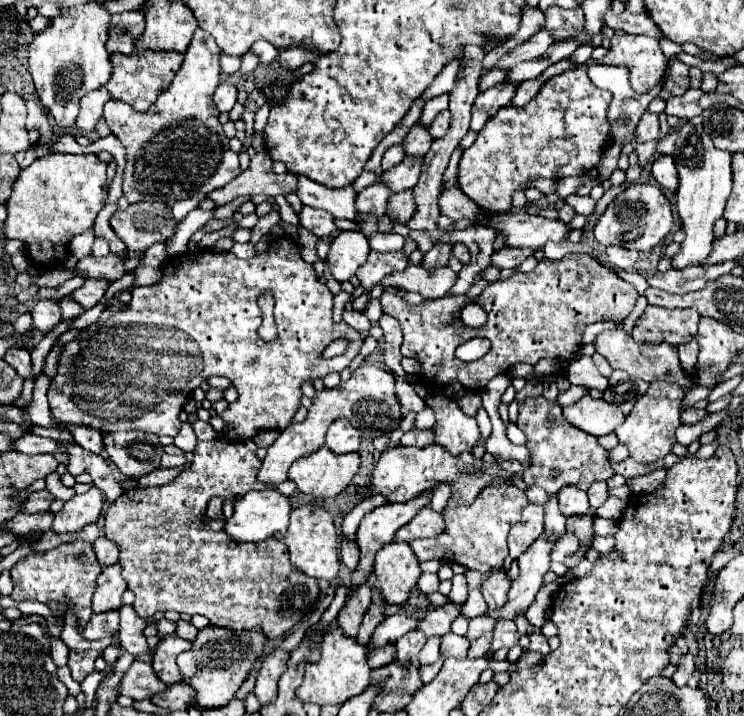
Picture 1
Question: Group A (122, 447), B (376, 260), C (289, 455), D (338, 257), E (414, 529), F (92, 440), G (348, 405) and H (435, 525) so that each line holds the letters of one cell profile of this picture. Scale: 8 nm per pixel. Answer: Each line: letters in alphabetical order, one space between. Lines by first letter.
A
B
C G
D
E H
F

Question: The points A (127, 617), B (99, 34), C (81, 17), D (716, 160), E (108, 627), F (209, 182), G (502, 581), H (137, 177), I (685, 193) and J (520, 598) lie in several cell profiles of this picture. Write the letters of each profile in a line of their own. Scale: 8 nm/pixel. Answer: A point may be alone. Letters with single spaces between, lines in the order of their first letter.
A
B C
D I
E
F H
G
J

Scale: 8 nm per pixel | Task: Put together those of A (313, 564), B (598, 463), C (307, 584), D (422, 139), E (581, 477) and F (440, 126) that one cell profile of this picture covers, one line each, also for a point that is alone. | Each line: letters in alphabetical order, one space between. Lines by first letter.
A
B E
C
D
F

